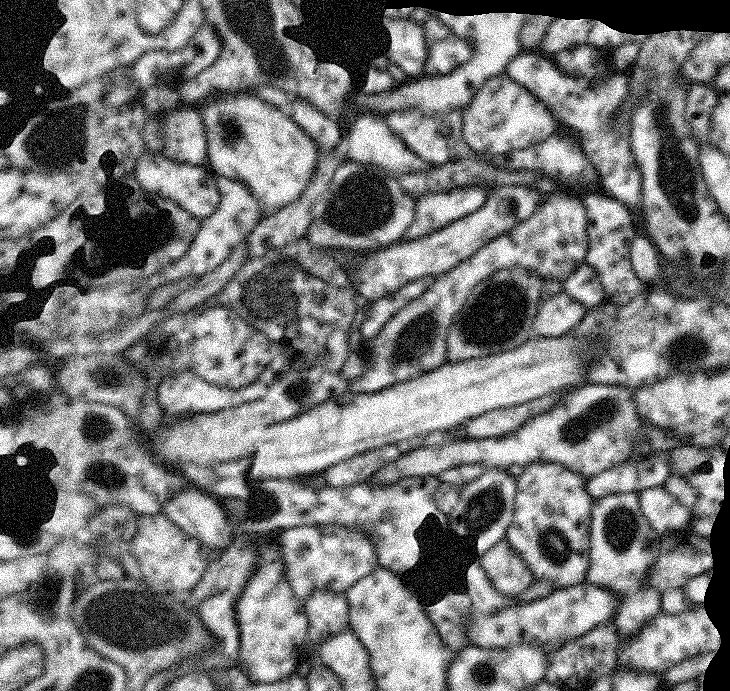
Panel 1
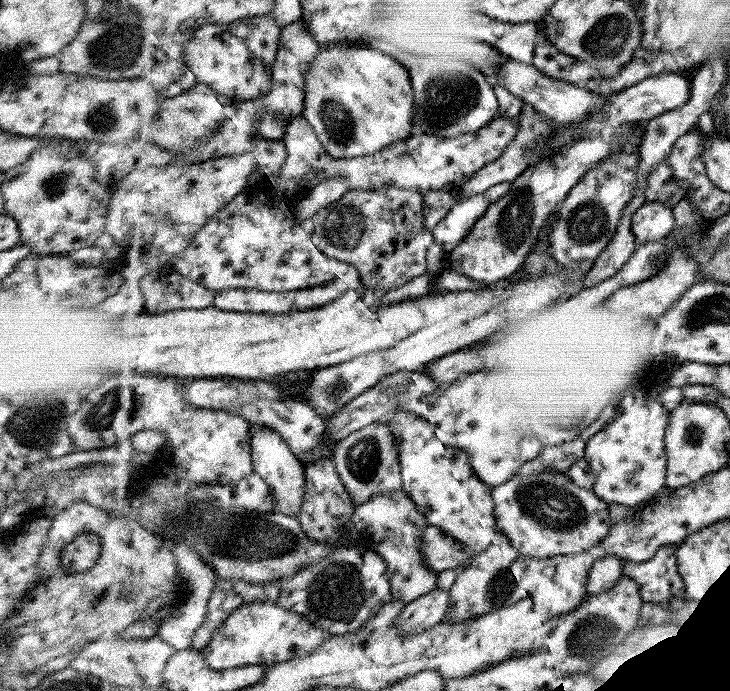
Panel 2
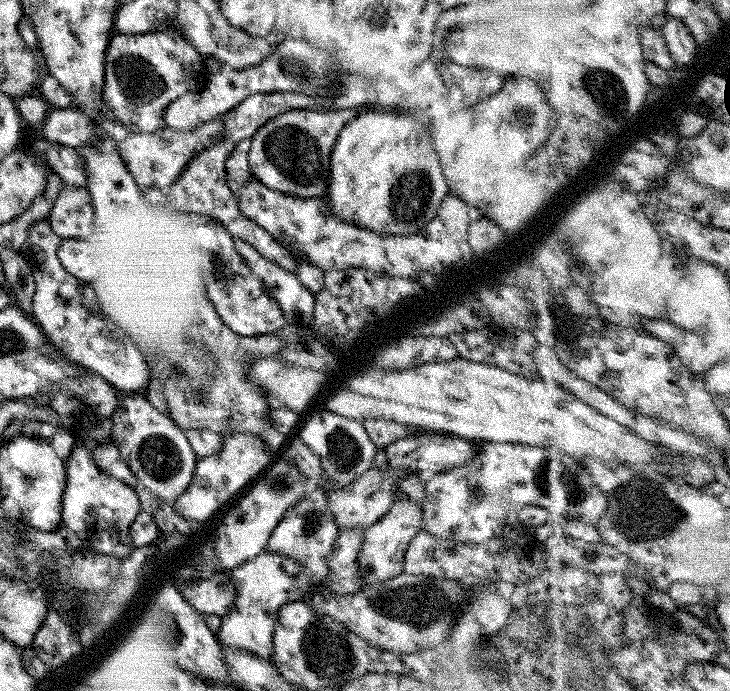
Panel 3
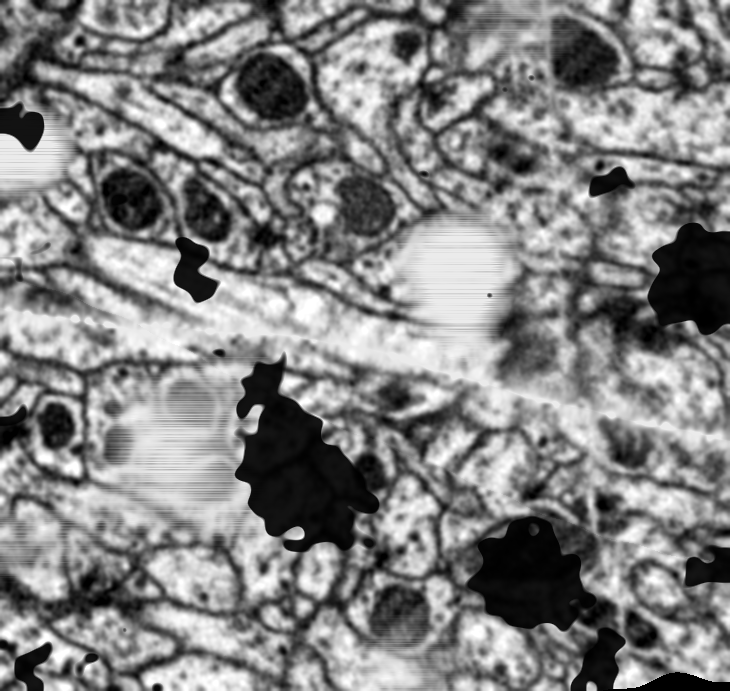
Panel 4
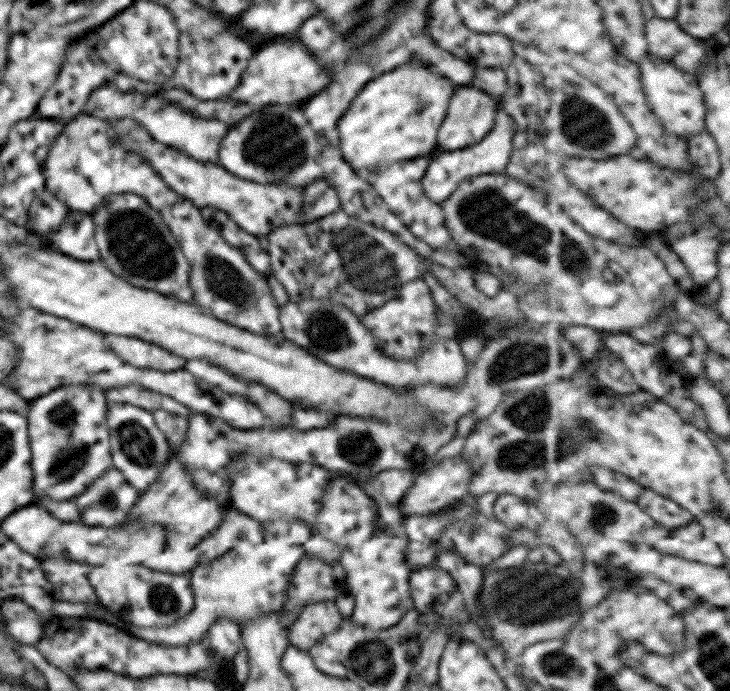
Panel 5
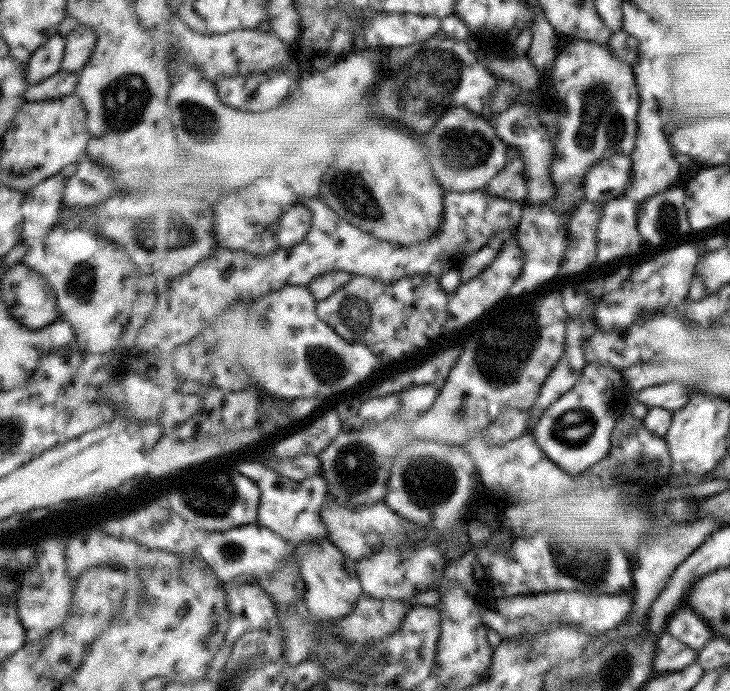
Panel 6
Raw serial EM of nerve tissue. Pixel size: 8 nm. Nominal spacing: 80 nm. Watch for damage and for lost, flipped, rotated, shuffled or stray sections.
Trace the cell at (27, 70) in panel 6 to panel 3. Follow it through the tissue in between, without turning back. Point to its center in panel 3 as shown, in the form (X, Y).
(683, 47)

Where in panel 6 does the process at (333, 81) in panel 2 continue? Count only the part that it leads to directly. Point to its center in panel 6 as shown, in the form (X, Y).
(381, 181)

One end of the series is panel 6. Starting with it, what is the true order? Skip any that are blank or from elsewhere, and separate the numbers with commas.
6, 3, 2, 4, 1, 5

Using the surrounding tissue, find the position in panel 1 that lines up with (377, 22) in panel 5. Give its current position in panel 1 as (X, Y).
(276, 48)

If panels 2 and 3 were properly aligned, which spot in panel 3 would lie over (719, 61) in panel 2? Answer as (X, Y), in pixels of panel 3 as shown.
(21, 90)

